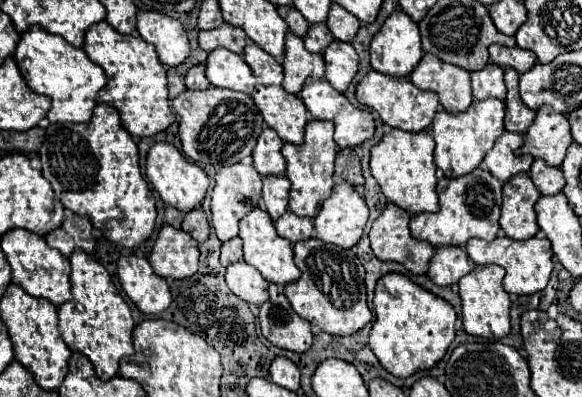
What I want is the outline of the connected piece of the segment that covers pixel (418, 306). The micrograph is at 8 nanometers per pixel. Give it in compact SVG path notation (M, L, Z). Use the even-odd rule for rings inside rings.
M389 273L379 279L373 297L373 311L375 321L369 335L369 347L377 355L381 367L399 379L435 367L455 339L457 315L451 303L415 285L405 275Z

